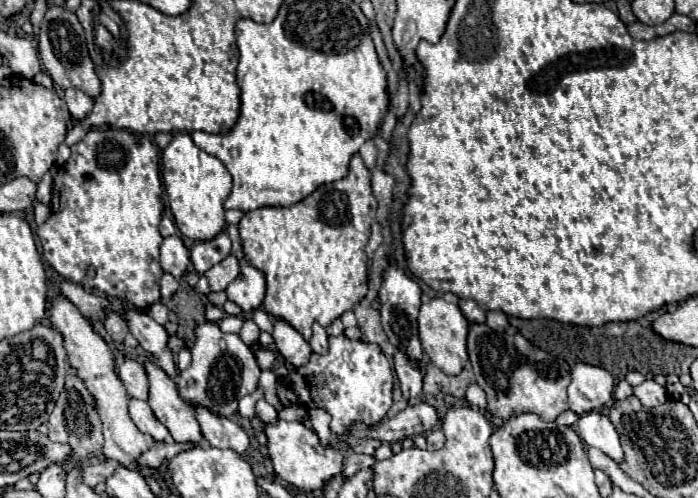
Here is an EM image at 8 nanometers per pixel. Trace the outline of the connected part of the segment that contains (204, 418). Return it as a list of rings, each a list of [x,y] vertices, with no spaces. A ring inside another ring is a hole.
[[[195,409],[197,421],[201,425],[201,433],[211,447],[217,449],[231,449],[241,457],[247,455],[249,437],[245,435],[243,427],[227,417],[213,417],[209,409]]]

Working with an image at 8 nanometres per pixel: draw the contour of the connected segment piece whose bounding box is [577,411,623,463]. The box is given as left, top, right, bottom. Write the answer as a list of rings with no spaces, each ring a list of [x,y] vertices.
[[[589,411],[579,417],[577,421],[577,433],[581,441],[585,441],[589,447],[601,449],[607,457],[613,461],[621,461],[623,449],[619,443],[619,435],[611,423],[611,419],[605,413],[599,411]]]

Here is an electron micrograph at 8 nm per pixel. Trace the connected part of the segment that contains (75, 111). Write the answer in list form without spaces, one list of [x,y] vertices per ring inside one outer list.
[[[73,87],[65,89],[63,99],[75,119],[83,119],[93,109],[93,99],[87,93],[83,93],[81,89],[73,89]]]

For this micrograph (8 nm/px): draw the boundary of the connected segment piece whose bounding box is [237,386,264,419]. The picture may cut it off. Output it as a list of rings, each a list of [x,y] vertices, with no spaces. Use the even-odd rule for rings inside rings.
[[[259,386],[257,390],[245,397],[241,398],[238,403],[239,415],[243,415],[243,417],[251,417],[253,415],[253,411],[255,411],[255,404],[258,400],[264,398],[263,389]]]

